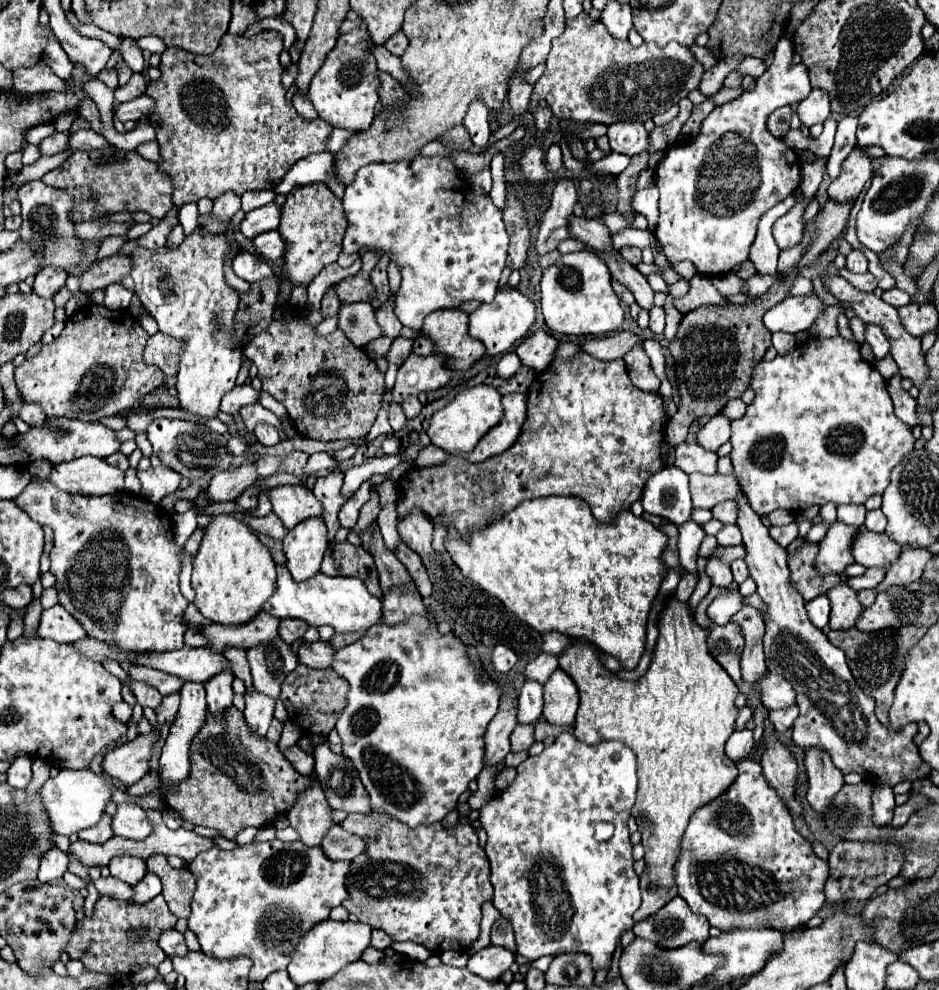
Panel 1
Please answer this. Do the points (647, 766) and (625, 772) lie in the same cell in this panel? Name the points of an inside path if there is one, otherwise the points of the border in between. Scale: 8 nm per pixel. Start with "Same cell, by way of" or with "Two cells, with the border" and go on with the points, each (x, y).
Two cells, with the border (573, 732), (580, 741), (590, 745), (598, 744), (602, 741), (618, 740), (634, 751), (637, 759), (639, 783), (636, 804), (632, 809), (631, 815)

